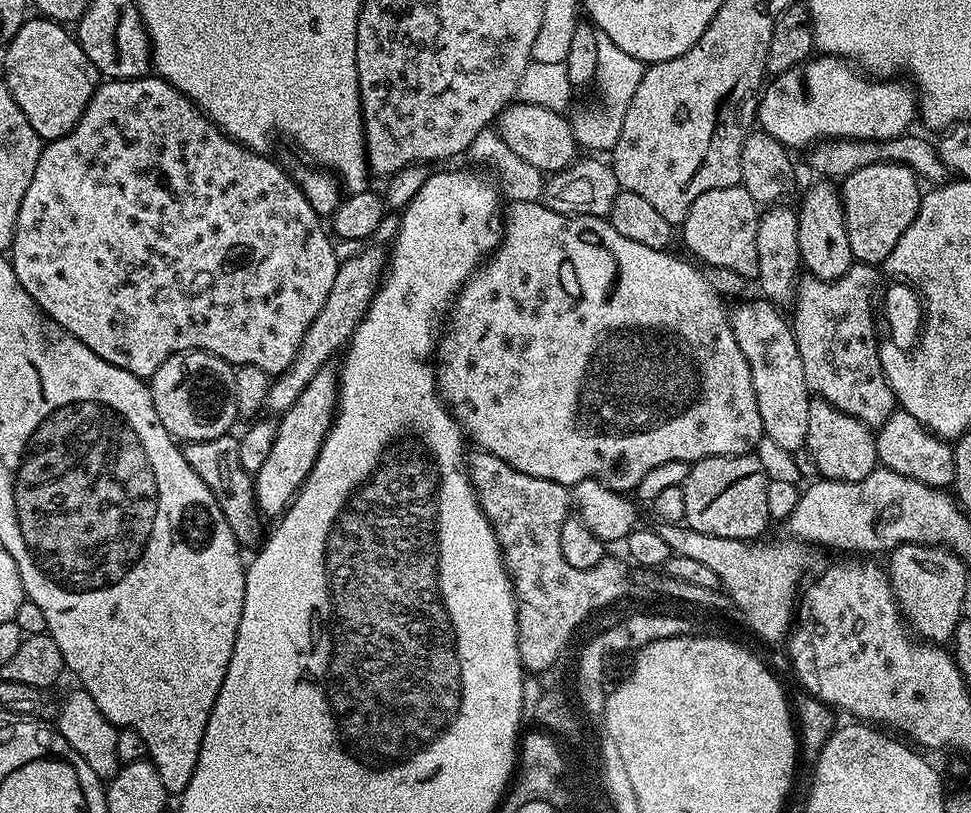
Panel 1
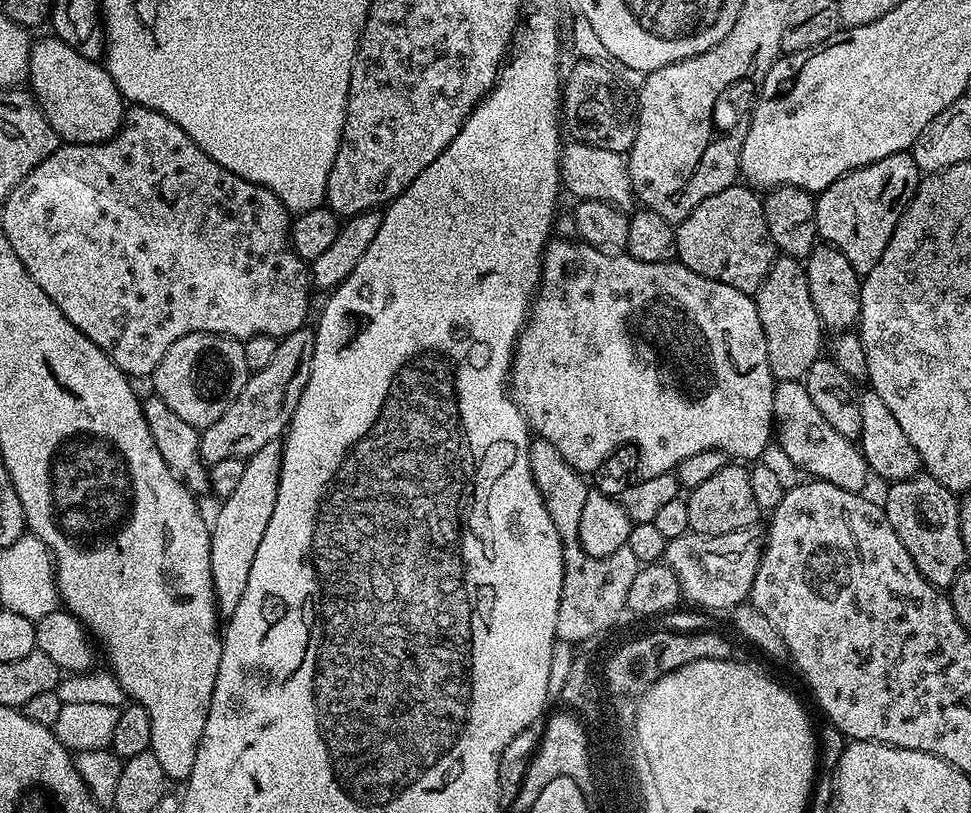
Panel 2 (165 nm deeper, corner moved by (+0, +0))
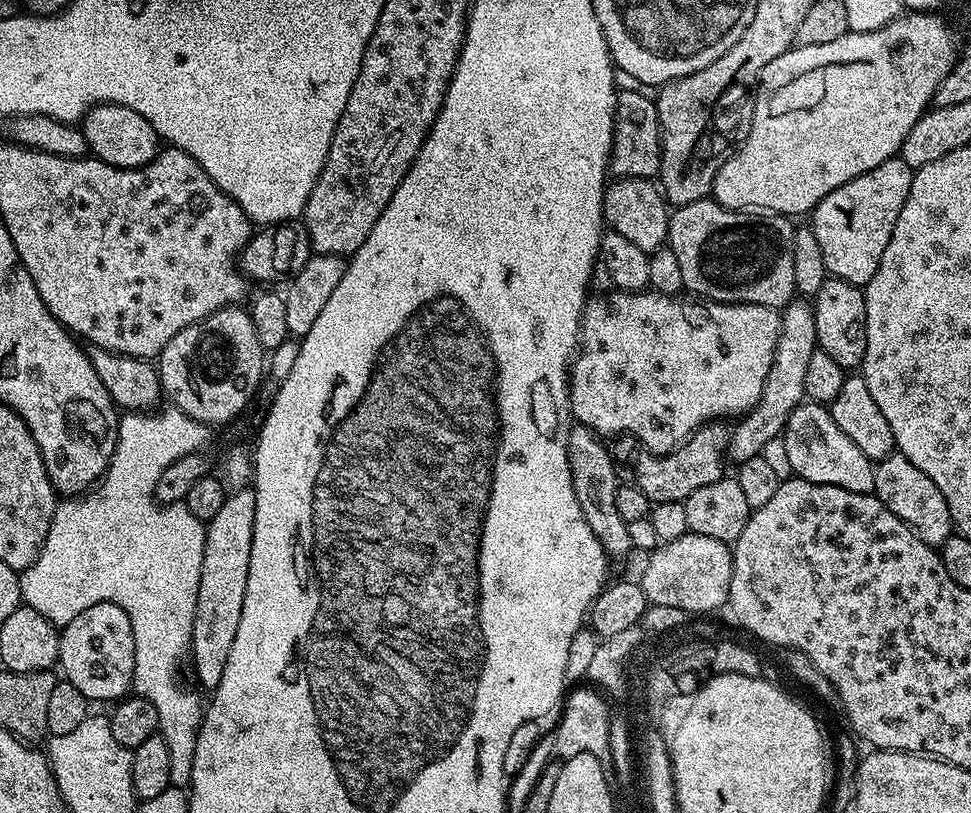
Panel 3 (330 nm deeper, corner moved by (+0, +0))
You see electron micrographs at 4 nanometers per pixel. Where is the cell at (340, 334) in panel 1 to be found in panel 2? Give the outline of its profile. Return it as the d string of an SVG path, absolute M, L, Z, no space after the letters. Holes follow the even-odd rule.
M305 326L294 330L277 343L274 358L270 358L262 370L249 375L246 386L242 386L238 398L230 402L226 414L222 414L218 422L199 433L200 458L205 464L211 466L214 462L222 462L222 458L246 461L255 452L262 450L266 442L280 440L287 433L288 424L298 406L298 398L302 398L306 382L310 382L315 341L315 331Z

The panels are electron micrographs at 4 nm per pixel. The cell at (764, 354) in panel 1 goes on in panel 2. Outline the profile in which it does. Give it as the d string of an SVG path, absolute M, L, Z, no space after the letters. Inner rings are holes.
M782 380L775 385L772 414L774 417L774 432L778 437L778 442L782 446L782 450L786 450L786 454L790 454L790 459L800 467L801 473L817 480L830 482L842 490L858 493L865 491L864 483L870 480L866 458L853 441L846 439L842 434L838 434L838 430L834 430L834 426L830 426L830 422L826 422L826 418L822 414L818 414L818 406L814 406L814 401L810 398L810 394L805 390L801 381Z

